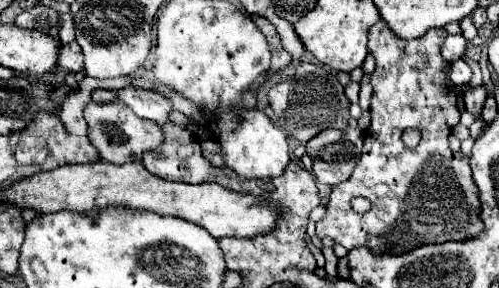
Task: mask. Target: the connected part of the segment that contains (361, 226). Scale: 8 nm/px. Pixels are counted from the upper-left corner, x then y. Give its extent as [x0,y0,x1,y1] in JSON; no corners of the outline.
[317,19,483,253]

